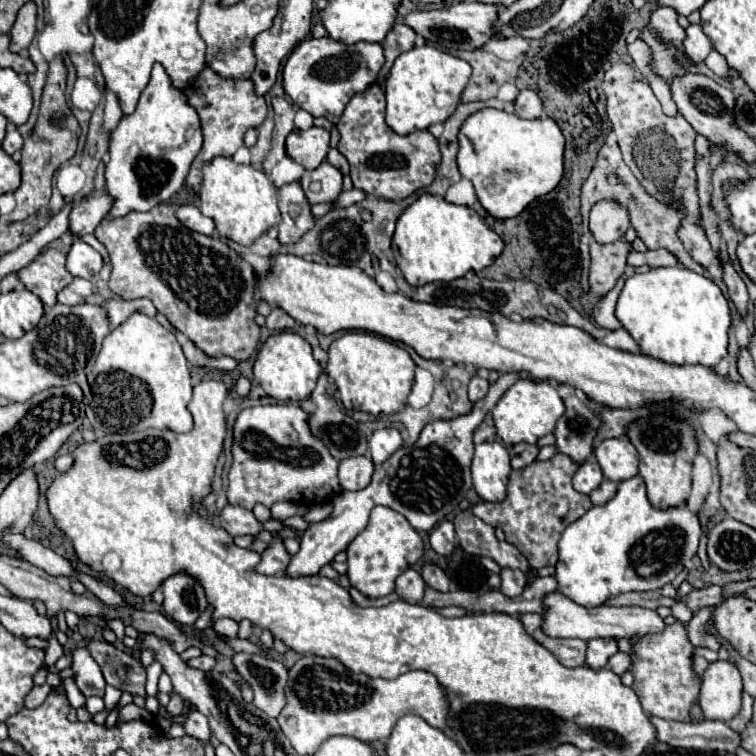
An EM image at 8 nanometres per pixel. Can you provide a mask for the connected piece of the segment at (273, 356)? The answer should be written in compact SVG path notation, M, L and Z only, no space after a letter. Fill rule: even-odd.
M281 331L271 335L257 353L255 359L255 381L265 389L265 393L279 401L301 401L315 389L321 365L311 355L311 345L297 333Z

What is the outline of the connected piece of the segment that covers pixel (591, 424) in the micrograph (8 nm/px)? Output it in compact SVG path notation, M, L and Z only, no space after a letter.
M577 395L565 397L563 403L565 413L555 425L555 447L557 451L569 455L575 463L583 463L593 455L591 443L601 421Z

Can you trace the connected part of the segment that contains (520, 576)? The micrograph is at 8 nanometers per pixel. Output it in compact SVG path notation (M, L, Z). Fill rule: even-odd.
M503 569L501 571L501 591L507 597L521 595L525 585L527 585L527 577L521 569Z

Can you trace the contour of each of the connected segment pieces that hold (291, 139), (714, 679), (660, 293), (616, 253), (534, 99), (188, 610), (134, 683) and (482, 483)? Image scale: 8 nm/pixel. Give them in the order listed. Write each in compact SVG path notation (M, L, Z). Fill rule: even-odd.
M309 127L305 131L291 131L287 137L287 155L305 169L319 167L329 151L329 131L323 127Z
M731 661L709 663L701 677L699 705L705 719L731 721L741 709L741 675Z
M683 265L657 267L627 277L615 315L645 355L665 363L715 367L727 355L727 333L731 327L729 303L711 279Z
M619 239L619 243L595 243L591 241L591 275L589 285L591 293L605 295L617 283L617 279L625 273L627 255L631 251L631 243Z
M521 91L515 99L515 115L523 119L535 119L543 115L543 101L533 91Z
M187 573L167 577L161 589L165 595L163 609L167 617L171 617L179 625L193 625L199 613L207 607L207 595L203 591L203 585Z
M91 639L85 643L91 657L99 663L105 681L119 691L127 691L129 695L145 695L145 667L133 657L119 649L115 649L107 641Z
M497 441L475 445L471 473L473 487L483 501L503 501L507 477L511 473L507 449Z

